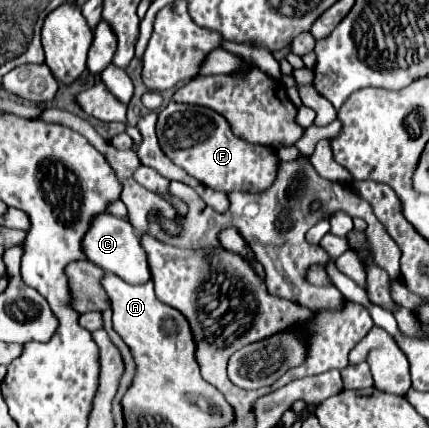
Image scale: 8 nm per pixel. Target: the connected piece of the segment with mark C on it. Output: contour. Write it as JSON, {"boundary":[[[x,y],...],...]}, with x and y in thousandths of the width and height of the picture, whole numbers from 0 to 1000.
{"boundary":[[[235,498],[217,512],[212,535],[193,558],[193,582],[203,605],[231,619],[240,633],[268,638],[273,647],[282,647],[305,666],[329,666],[338,657],[352,657],[352,629],[343,614],[343,591],[324,563],[329,558],[301,516],[287,516],[259,498]]]}

